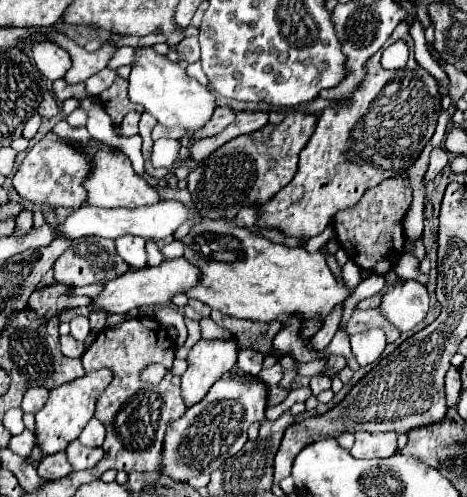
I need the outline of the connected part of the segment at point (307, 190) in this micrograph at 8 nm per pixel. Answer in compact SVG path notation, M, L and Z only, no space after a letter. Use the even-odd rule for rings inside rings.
M403 23L395 29L391 43L397 39L405 41L409 47L407 65L399 71L383 69L381 67L381 51L377 51L373 55L373 59L369 59L365 87L361 87L361 91L357 91L357 95L353 95L351 105L329 107L319 115L317 129L299 155L297 175L293 177L293 181L289 185L285 185L271 201L267 201L259 209L261 211L257 215L259 229L271 227L271 229L279 229L287 237L311 239L325 231L325 227L329 225L329 221L335 217L337 211L353 207L353 203L357 203L357 199L361 199L361 195L367 189L379 185L385 179L403 175L415 163L415 159L419 157L425 143L431 139L431 135L435 131L437 117L441 113L441 97L437 95L439 85L437 85L435 77L431 77L413 57L413 39L409 35L407 23Z

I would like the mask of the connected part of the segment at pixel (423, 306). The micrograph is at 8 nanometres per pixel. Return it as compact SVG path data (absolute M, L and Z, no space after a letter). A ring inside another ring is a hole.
M407 281L399 287L389 289L379 305L379 311L401 331L413 329L421 323L429 311L427 287L415 281Z

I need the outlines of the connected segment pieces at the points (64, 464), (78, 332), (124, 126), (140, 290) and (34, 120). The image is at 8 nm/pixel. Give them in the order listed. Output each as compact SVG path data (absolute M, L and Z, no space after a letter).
M61 451L57 455L49 455L49 457L43 457L41 459L41 465L39 465L39 475L47 481L55 481L55 479L61 479L61 477L67 477L73 469L67 461L67 455Z
M75 317L71 321L71 335L77 339L77 341L85 341L85 337L89 335L89 319L87 317Z
M137 111L127 113L125 119L121 121L121 133L123 133L125 137L137 135L137 123L139 123L139 119L141 119L141 113L137 113Z
M183 257L163 261L159 267L145 267L135 273L127 271L125 275L107 281L103 285L103 291L97 297L91 297L91 303L87 307L89 307L89 313L103 311L107 315L113 315L113 313L129 313L135 307L165 305L173 299L173 295L189 291L189 287L193 287L193 283L197 283L197 275L199 275L197 267L191 267L191 263L185 261Z
M37 113L29 117L29 119L25 122L22 136L27 140L33 138L41 125L41 121L42 118L40 115L37 115Z

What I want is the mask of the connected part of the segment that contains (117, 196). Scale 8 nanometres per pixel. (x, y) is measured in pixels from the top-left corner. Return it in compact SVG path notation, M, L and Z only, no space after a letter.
M65 139L69 143L73 143L73 147L77 147L79 151L83 151L85 155L89 155L91 159L91 171L87 175L87 179L83 181L83 187L87 189L87 203L89 205L97 205L97 207L109 207L109 209L115 209L115 207L143 207L143 205L153 205L159 201L159 195L153 187L149 187L145 183L143 177L139 177L133 167L131 167L131 161L125 153L121 151L107 151L107 149L101 149L101 147L93 147L93 145L85 145L81 141L73 141L73 139Z

